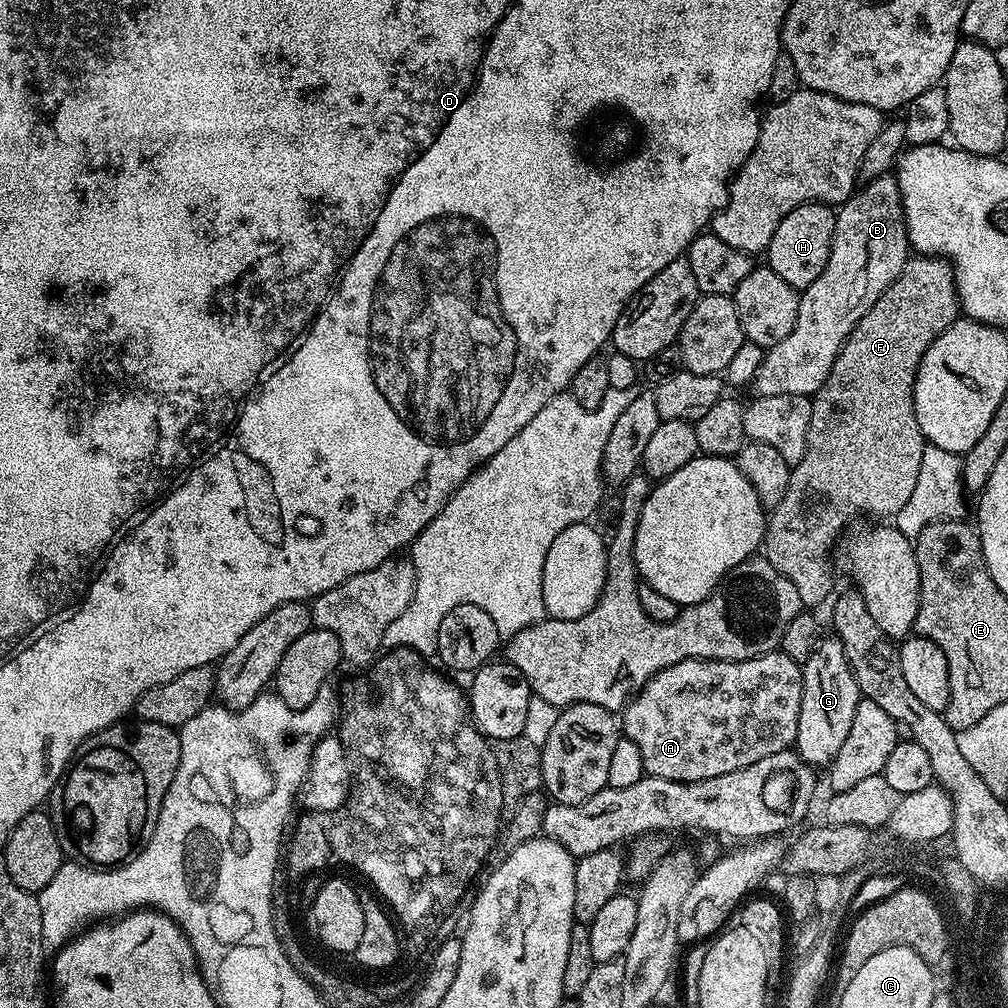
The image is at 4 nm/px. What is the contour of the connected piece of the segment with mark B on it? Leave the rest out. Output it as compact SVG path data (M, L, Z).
M885 174L867 181L863 186L839 205L834 226L834 242L830 246L830 258L826 270L810 282L810 286L800 292L798 302L798 322L789 337L782 338L778 346L767 349L762 366L756 372L754 390L756 396L774 394L798 394L811 397L821 388L822 382L829 376L830 367L836 361L844 341L858 326L858 322L868 313L870 306L898 278L904 264L910 259L908 231L902 210L902 198L896 185L895 175Z

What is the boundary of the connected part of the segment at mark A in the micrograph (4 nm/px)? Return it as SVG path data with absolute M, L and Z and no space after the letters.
M779 650L749 660L683 660L654 674L628 701L622 712L622 732L638 746L647 775L674 782L718 778L718 774L754 766L754 762L789 751L795 745L803 677L803 667Z

